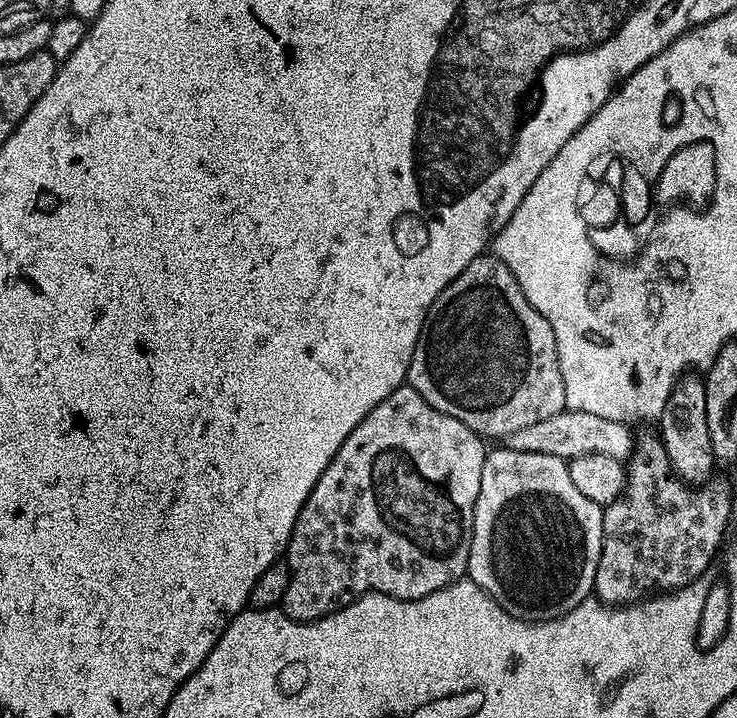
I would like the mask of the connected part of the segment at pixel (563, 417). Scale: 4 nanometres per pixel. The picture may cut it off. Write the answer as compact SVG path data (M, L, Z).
M563 411L554 414L554 418L546 418L546 422L536 422L534 426L526 426L515 434L506 437L507 447L530 454L550 454L570 461L582 458L582 454L606 454L621 462L627 461L634 451L633 429L622 422L614 422L610 418L598 418L598 414Z

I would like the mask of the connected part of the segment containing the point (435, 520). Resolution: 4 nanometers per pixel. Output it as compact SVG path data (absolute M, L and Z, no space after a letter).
M401 386L394 390L342 442L338 454L322 470L322 478L314 486L310 498L302 506L298 518L294 522L292 537L288 543L286 563L290 574L290 586L286 586L282 612L289 620L307 622L321 620L344 608L347 604L354 604L361 596L367 596L370 592L380 592L384 596L393 596L399 600L421 600L426 594L434 594L434 590L442 590L448 584L455 584L468 571L468 559L470 558L470 542L472 541L472 523L474 522L474 506L478 502L478 486L482 486L482 466L486 455L485 441L470 426L458 422L458 418L450 418L450 414L442 414L418 394L411 386Z

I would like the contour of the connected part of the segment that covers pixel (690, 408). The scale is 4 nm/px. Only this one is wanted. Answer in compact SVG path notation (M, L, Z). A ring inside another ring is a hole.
M688 374L677 380L676 388L658 421L658 435L664 444L674 475L689 486L703 486L713 479L716 459L710 450L710 429L706 426L706 390L699 375Z

